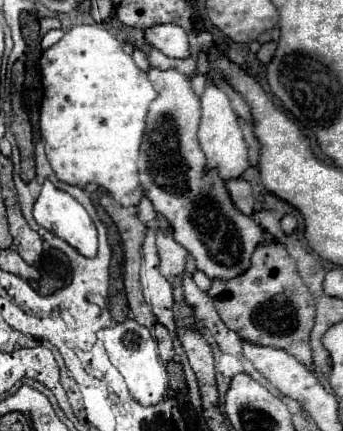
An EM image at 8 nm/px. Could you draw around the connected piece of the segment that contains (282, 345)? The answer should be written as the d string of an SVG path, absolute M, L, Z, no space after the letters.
M273 239L263 241L253 253L251 269L229 283L217 283L215 279L211 283L209 297L213 299L223 323L243 341L283 349L303 365L313 365L313 351L309 343L315 315L313 297L305 283L301 283L297 267L281 243L275 243Z

